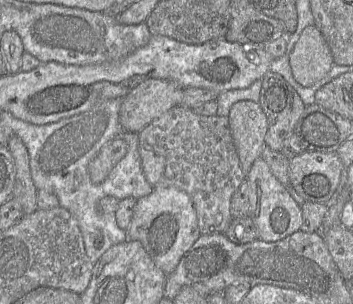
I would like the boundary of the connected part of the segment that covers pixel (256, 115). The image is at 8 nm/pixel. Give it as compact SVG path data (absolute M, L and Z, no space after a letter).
M240 100L231 106L228 120L240 165L247 179L253 162L261 156L265 146L267 118L258 102Z

